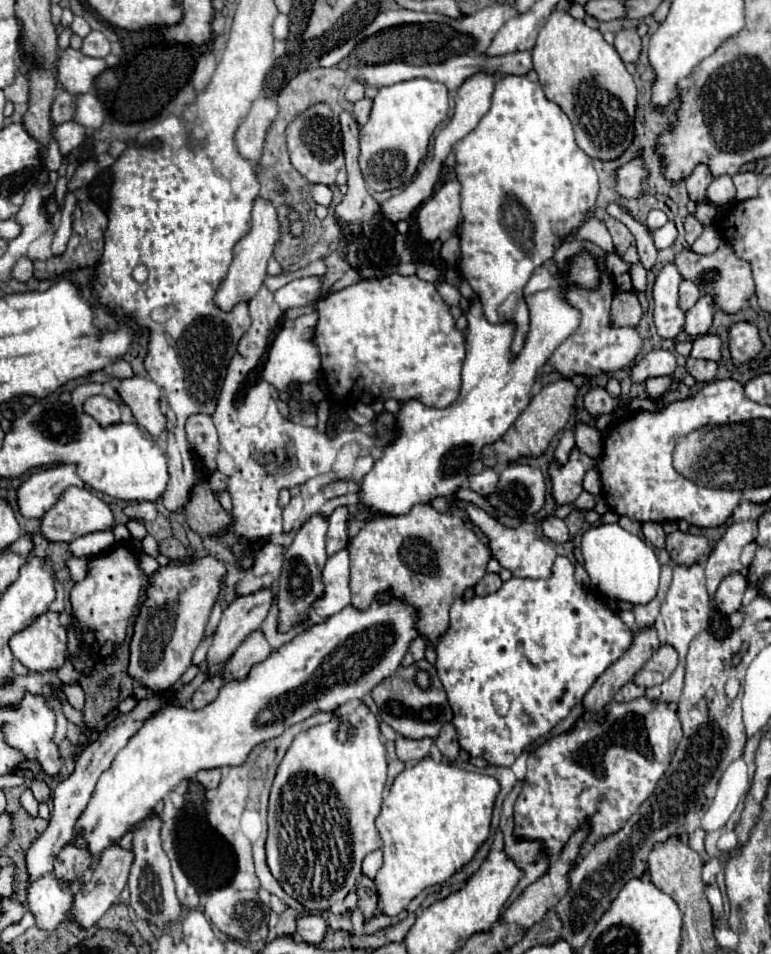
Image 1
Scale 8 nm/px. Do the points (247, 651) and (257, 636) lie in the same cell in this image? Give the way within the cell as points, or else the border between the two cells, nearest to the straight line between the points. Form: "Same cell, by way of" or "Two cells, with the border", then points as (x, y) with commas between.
Same cell, by way of (253, 644)

